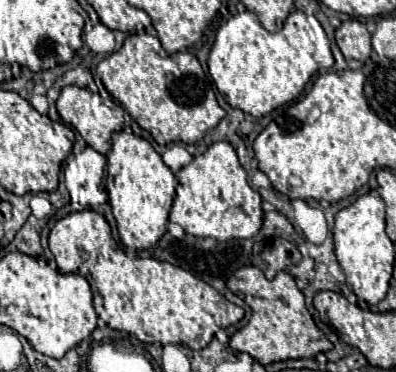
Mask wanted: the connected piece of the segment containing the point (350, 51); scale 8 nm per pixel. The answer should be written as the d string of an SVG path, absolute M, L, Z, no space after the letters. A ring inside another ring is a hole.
M355 18L345 20L337 32L335 32L335 40L337 46L341 48L343 56L347 60L369 60L371 56L371 34L367 30L367 26Z

